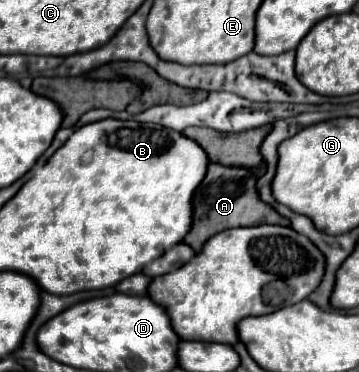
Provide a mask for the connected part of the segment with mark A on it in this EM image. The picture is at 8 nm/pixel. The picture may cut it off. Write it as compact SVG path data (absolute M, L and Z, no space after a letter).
M208 164L206 176L194 192L192 198L192 226L184 236L184 244L188 244L194 252L198 252L212 234L218 234L226 228L236 226L260 226L260 224L280 224L288 226L288 220L276 214L268 204L262 204L256 194L256 178L246 168L228 168L220 164Z

